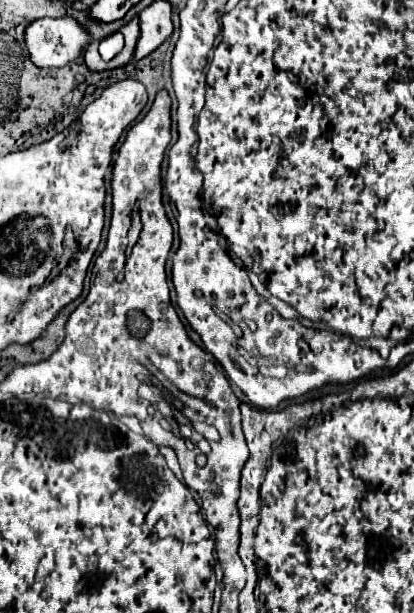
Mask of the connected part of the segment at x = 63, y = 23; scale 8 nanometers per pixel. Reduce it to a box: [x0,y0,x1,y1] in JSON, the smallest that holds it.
[25,16,87,68]

